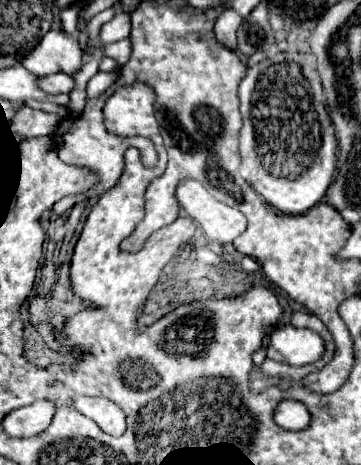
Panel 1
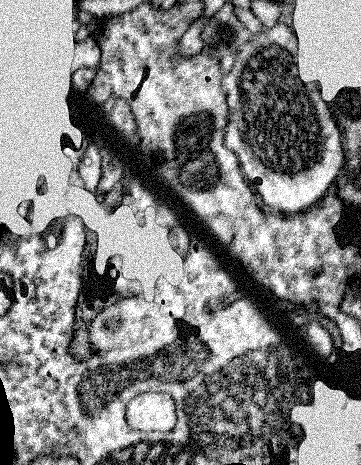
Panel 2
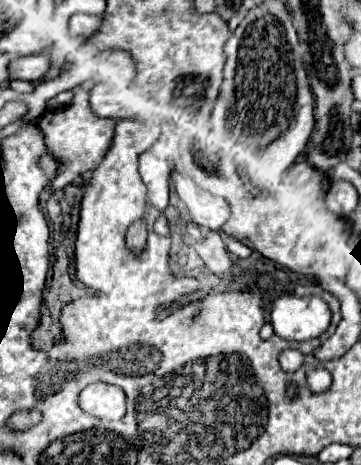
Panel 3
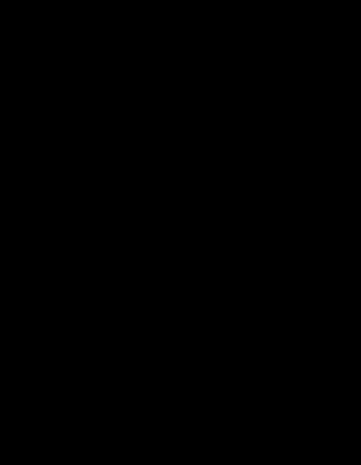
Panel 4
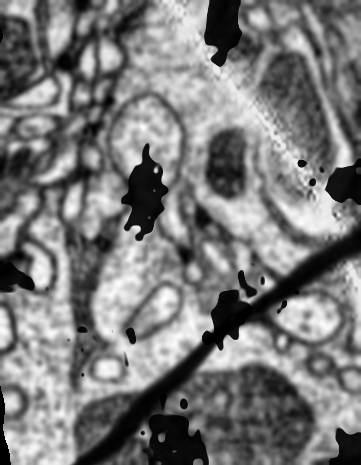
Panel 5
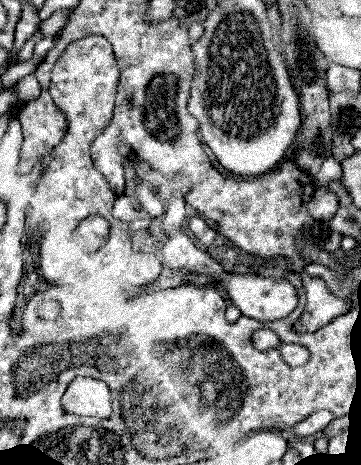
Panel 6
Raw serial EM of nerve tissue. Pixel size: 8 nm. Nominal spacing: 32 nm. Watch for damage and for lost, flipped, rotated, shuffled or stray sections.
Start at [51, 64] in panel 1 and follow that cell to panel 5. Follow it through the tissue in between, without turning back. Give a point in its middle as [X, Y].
[46, 92]

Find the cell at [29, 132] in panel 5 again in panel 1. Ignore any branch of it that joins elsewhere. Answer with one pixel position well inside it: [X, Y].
[55, 84]

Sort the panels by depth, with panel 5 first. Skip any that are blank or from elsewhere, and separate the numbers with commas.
5, 6, 2, 3, 1

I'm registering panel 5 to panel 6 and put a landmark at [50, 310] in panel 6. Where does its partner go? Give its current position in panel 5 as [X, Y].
[109, 368]

